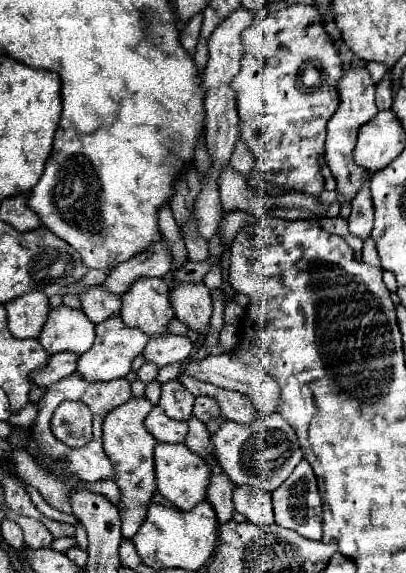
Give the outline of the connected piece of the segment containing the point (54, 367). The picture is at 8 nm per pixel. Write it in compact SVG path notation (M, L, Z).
M55 353L55 355L49 357L47 367L29 373L29 379L31 379L33 385L47 387L47 385L53 385L53 383L61 381L63 377L75 373L75 367L77 367L77 355L73 355L73 353Z

